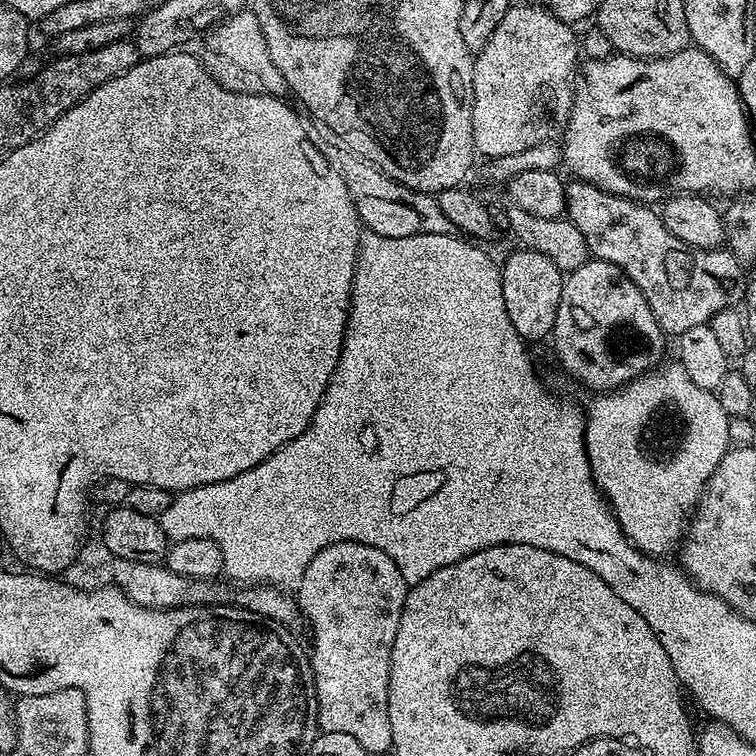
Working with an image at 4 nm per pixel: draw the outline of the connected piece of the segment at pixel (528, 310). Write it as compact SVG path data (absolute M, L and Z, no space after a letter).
M523 246L517 249L517 252L510 253L502 260L500 269L506 314L510 318L510 326L518 330L524 341L547 341L554 330L554 318L558 318L558 302L562 302L565 273L560 272L558 266L554 266L554 262L546 258L546 254L538 254Z

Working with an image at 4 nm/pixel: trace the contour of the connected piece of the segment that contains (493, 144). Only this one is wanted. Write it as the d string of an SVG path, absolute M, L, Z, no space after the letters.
M513 3L490 42L475 53L472 66L474 146L481 157L518 154L549 135L540 100L548 104L556 92L567 93L578 68L578 36L567 24L539 3Z

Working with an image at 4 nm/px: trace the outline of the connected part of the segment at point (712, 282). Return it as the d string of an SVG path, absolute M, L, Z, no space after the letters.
M573 179L571 183L564 189L566 218L578 226L595 259L618 266L642 290L642 298L654 310L665 337L675 338L694 326L707 324L718 310L739 305L739 300L741 303L745 299L745 265L727 247L702 250L686 246L682 238L674 238L666 230L655 207L610 194L583 180Z

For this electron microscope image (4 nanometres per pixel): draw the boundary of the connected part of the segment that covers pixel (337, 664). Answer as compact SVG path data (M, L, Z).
M338 542L314 554L314 562L306 566L302 582L294 589L294 599L300 605L303 623L308 623L312 631L310 659L318 698L319 731L350 734L350 738L358 741L358 746L370 754L387 753L392 747L388 709L390 654L409 587L390 554L382 554L382 550L358 542Z

